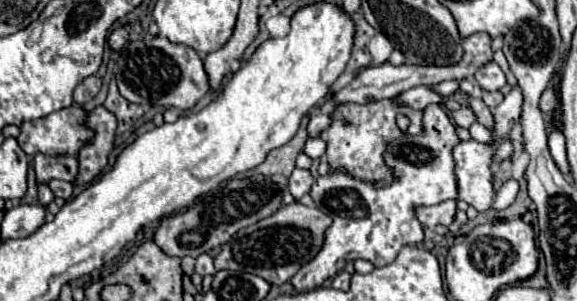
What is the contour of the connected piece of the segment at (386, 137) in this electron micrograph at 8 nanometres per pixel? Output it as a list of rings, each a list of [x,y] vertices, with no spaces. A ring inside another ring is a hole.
[[[392,100],[336,106],[334,122],[322,134],[322,138],[328,144],[326,160],[328,160],[330,168],[344,168],[356,178],[374,180],[378,184],[388,184],[390,182],[390,170],[386,168],[386,164],[382,160],[382,152],[384,152],[386,144],[390,144],[394,138],[402,136],[402,130],[396,124],[398,114],[404,114],[410,120],[408,134],[420,134],[422,132],[422,112],[412,110],[412,108],[396,108]],[[342,120],[346,120],[348,126],[344,126]]]

